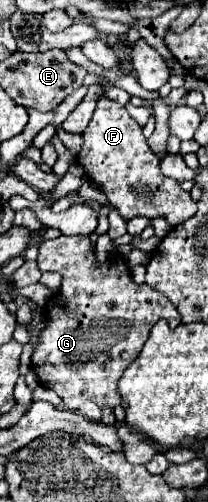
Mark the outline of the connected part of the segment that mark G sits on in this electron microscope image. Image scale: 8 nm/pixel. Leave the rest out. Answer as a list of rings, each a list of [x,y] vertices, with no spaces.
[[[61,235],[51,241],[41,241],[39,257],[37,257],[37,267],[41,271],[61,273],[63,283],[61,289],[47,299],[47,307],[43,311],[47,319],[47,327],[41,331],[41,341],[31,357],[31,365],[41,385],[47,389],[55,389],[71,411],[75,411],[85,401],[93,401],[97,405],[109,405],[109,407],[119,405],[121,395],[117,391],[117,381],[121,379],[129,363],[133,363],[133,357],[141,353],[141,347],[145,345],[153,325],[159,319],[169,321],[171,329],[175,329],[181,323],[177,309],[173,307],[173,303],[169,303],[169,299],[165,299],[165,295],[159,295],[159,291],[149,289],[145,283],[141,285],[133,283],[129,267],[125,265],[123,257],[111,255],[97,269],[93,267],[95,253],[91,253],[91,250],[92,242],[88,236]]]

